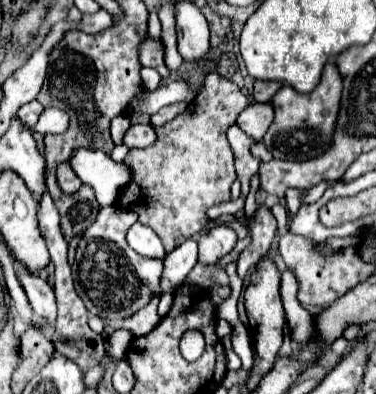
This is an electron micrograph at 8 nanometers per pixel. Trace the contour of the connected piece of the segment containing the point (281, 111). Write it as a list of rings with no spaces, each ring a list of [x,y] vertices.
[[[330,62],[322,72],[320,84],[310,94],[294,92],[294,88],[290,88],[288,84],[278,90],[278,94],[272,100],[276,118],[262,140],[266,148],[274,154],[274,158],[304,162],[304,160],[318,158],[332,146],[332,136],[336,130],[340,98],[342,98],[342,84],[344,82],[342,76],[338,74],[336,64]]]

